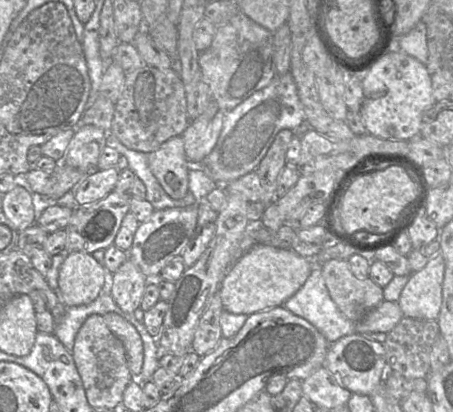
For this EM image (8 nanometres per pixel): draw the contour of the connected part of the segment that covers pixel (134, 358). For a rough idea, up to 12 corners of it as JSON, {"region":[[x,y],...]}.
{"region":[[116,313],[102,316],[122,341],[132,377],[144,362],[136,328]]}

